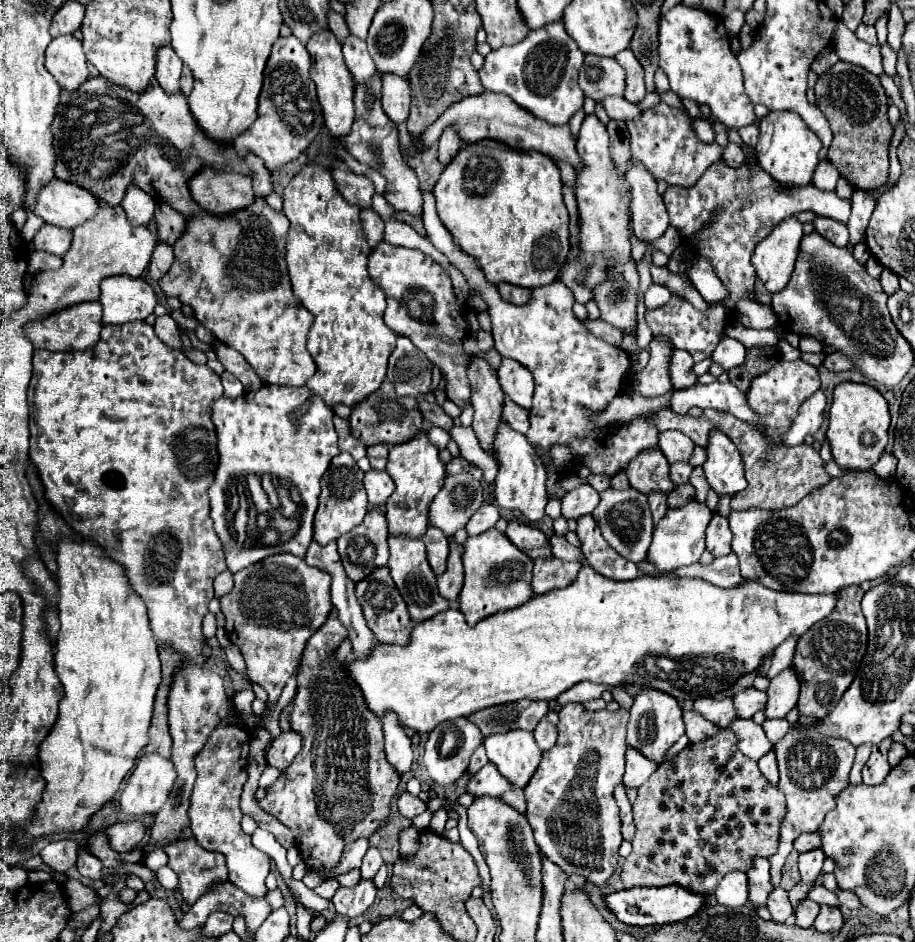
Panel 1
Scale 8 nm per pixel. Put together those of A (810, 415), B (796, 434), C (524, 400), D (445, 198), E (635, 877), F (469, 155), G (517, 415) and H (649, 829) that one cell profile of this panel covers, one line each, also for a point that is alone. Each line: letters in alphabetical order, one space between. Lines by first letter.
A B
C
D F
E H
G

